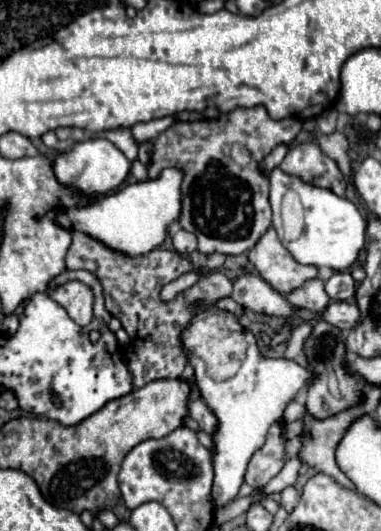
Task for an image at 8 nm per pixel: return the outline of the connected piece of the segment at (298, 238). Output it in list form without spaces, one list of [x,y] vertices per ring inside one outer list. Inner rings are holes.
[[[279,167],[273,169],[273,173],[269,175],[271,181],[271,203],[275,207],[273,211],[273,225],[283,241],[283,245],[291,251],[291,255],[303,263],[303,265],[315,265],[315,267],[331,267],[333,271],[345,271],[349,269],[357,257],[359,251],[365,247],[365,221],[359,213],[359,209],[345,197],[335,195],[331,189],[325,187],[317,187],[311,185],[307,181],[303,181],[301,177],[293,177],[283,173]],[[293,191],[299,197],[299,203],[303,207],[303,229],[299,235],[287,235],[289,231],[285,231],[285,223],[281,217],[281,211],[277,203],[281,203],[283,195]]]

